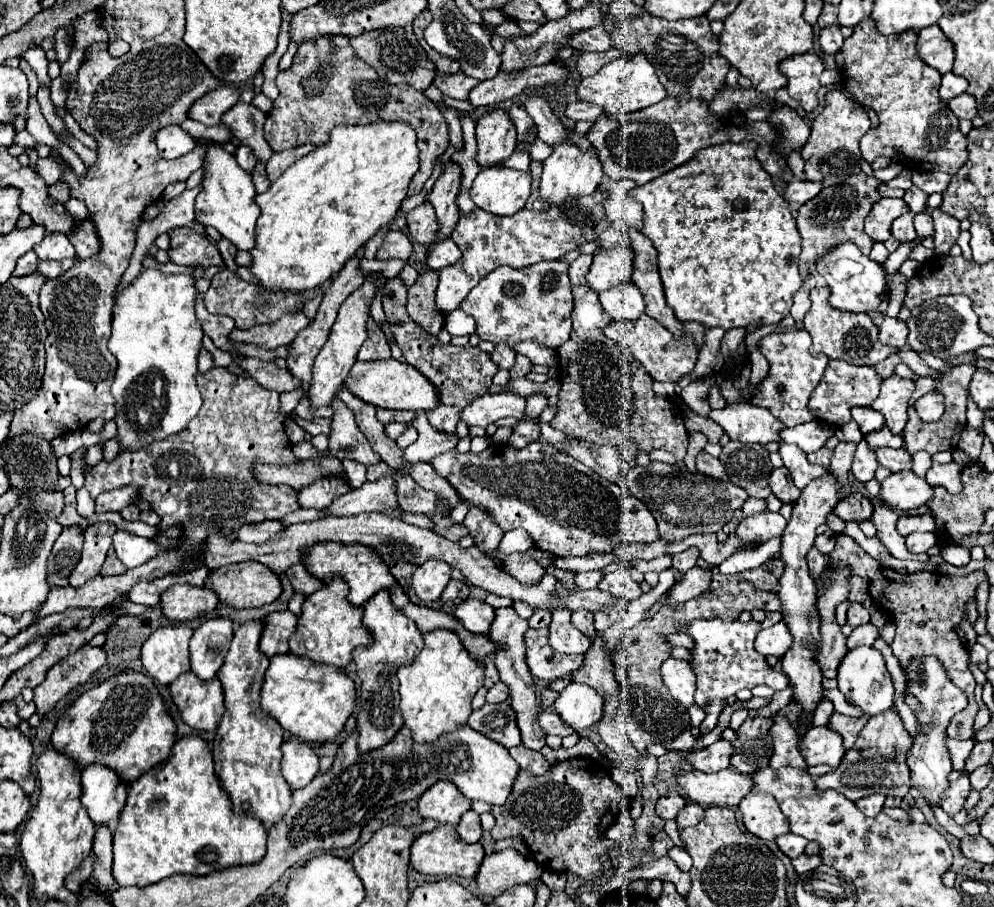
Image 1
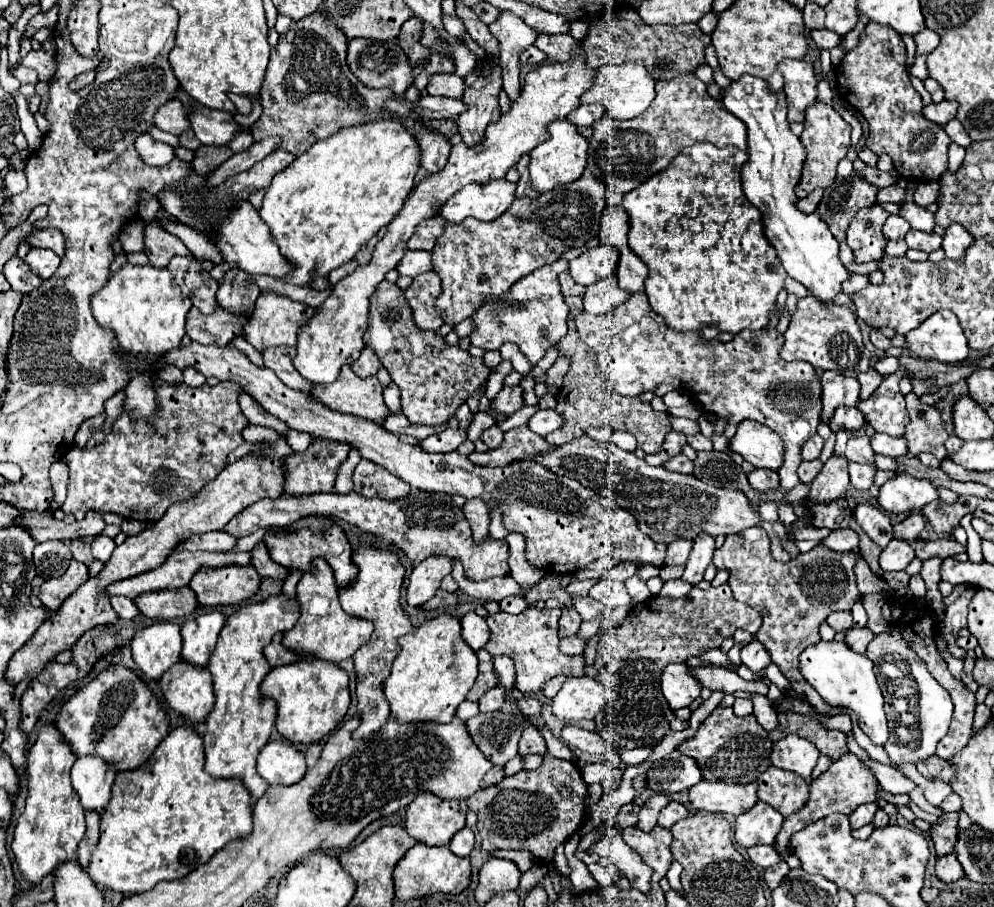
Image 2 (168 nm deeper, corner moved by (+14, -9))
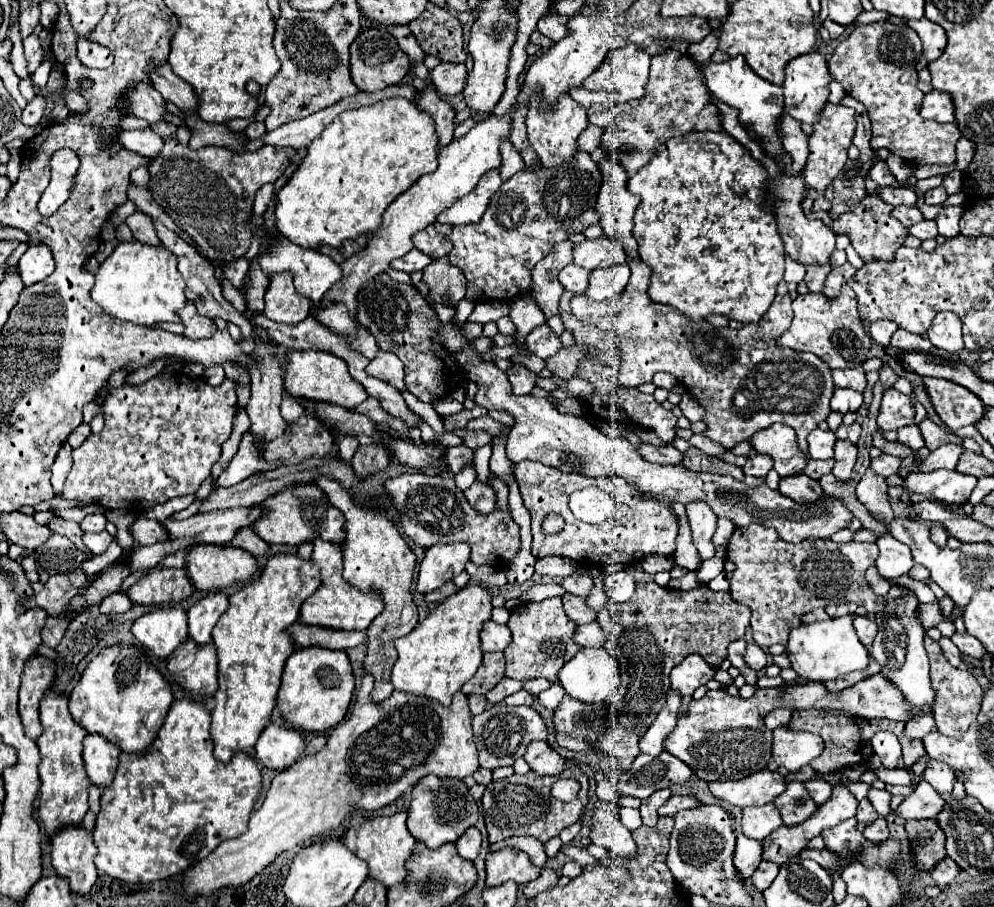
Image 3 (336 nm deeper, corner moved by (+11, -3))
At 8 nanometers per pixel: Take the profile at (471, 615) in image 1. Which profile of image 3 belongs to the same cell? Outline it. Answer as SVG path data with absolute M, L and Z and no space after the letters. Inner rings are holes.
M489 620L481 632L481 650L483 652L503 652L511 642L511 632L507 626L495 624Z

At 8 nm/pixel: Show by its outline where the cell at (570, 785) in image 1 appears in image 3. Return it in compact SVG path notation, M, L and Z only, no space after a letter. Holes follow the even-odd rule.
M567 762L567 770L559 776L537 776L535 772L527 772L523 776L513 774L509 778L491 782L483 794L483 810L485 810L485 826L489 832L489 842L499 842L509 836L533 836L545 844L549 838L559 836L563 828L575 824L581 818L585 802L589 802L589 780L575 762ZM559 778L577 780L581 786L579 788L581 798L575 798L571 802L557 800L551 794L551 788Z

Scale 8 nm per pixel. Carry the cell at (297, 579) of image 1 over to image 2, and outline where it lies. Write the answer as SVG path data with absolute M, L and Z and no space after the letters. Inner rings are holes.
M264 544L256 546L252 550L252 566L256 568L256 572L262 576L262 578L272 578L272 580L286 580L288 576L288 570L284 566L278 566L270 554L268 554L268 548Z

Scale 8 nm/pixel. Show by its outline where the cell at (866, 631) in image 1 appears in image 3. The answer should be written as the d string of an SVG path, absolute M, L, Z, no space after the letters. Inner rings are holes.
M855 616L853 624L855 624L859 640L865 644L865 648L869 648L877 636L877 622L871 620L869 616Z

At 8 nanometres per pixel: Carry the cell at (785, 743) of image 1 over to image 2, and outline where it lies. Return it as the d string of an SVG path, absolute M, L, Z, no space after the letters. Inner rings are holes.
M770 766L756 782L758 798L784 816L800 810L808 800L808 782L790 770Z

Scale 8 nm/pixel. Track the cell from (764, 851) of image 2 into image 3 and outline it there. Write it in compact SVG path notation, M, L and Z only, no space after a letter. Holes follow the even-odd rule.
M737 834L737 848L733 856L733 866L737 868L737 876L747 880L761 862L761 842L747 838L745 834Z

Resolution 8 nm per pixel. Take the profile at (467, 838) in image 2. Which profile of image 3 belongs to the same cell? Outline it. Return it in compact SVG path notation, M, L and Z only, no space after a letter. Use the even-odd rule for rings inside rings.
M471 826L457 842L455 842L459 854L465 858L465 860L475 860L477 854L479 854L479 848L481 848L481 834L475 826Z

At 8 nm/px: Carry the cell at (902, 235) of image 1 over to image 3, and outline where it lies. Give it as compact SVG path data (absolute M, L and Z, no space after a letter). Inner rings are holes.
M905 204L903 206L895 206L891 214L907 228L911 228L913 224L923 220L923 214L921 214L921 210L917 206L905 206Z

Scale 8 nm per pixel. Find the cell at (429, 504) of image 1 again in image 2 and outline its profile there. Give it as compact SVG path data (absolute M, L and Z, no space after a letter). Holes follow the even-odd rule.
M362 460L354 470L354 490L366 498L382 498L382 500L398 500L410 494L410 484L402 482L394 474L390 474L384 466L378 466L370 460Z

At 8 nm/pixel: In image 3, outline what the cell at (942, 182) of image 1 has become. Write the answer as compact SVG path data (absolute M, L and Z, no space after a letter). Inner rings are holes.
M937 186L937 188L933 188L933 190L929 190L927 194L925 194L925 204L943 204L945 200L947 200L947 190L943 188L943 186Z

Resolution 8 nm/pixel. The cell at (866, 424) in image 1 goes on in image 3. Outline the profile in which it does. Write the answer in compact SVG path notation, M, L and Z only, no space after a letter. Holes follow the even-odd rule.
M837 388L833 398L831 398L831 410L835 412L857 412L859 406L863 404L863 394L859 392L853 392L853 390L843 390L843 388Z

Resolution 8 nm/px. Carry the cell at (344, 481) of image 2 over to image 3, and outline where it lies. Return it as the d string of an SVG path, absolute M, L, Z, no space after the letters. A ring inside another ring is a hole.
M343 436L341 438L341 442L339 442L339 456L343 458L343 460L351 460L353 458L353 454L355 454L355 450L357 450L357 438L355 436Z

